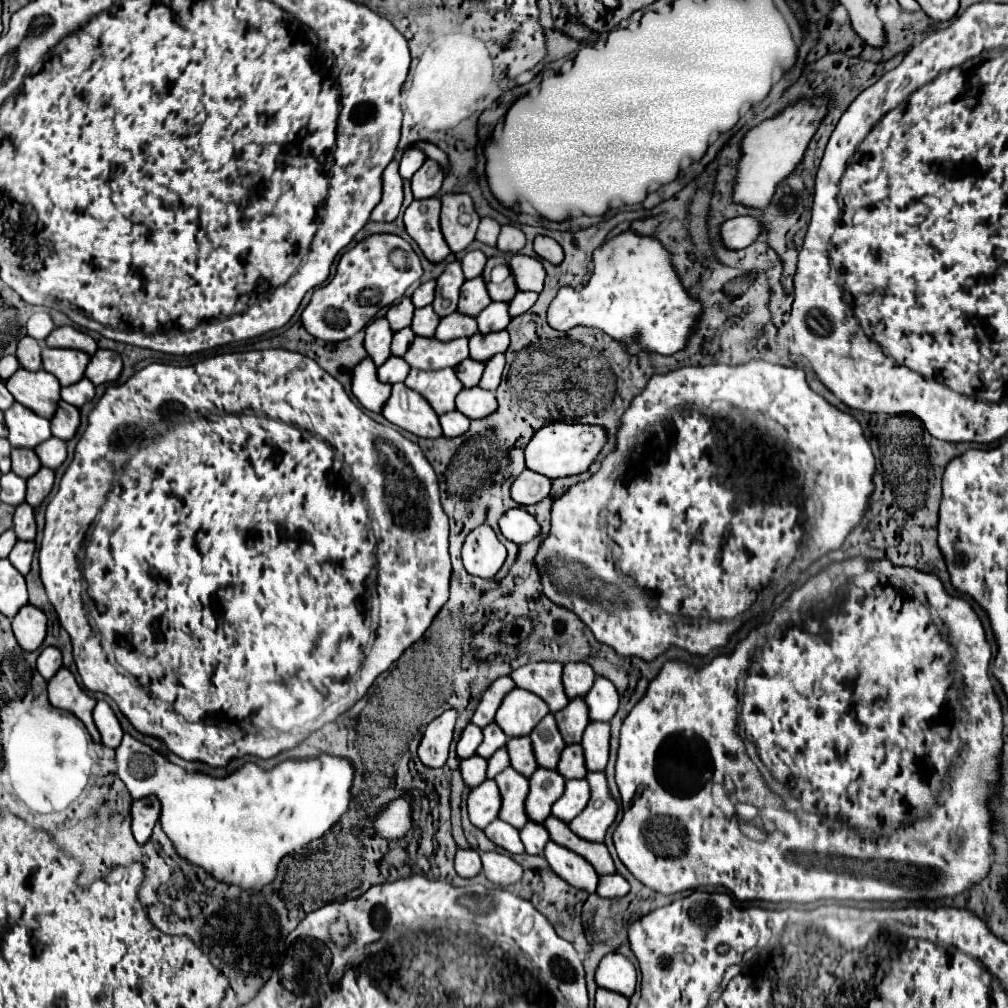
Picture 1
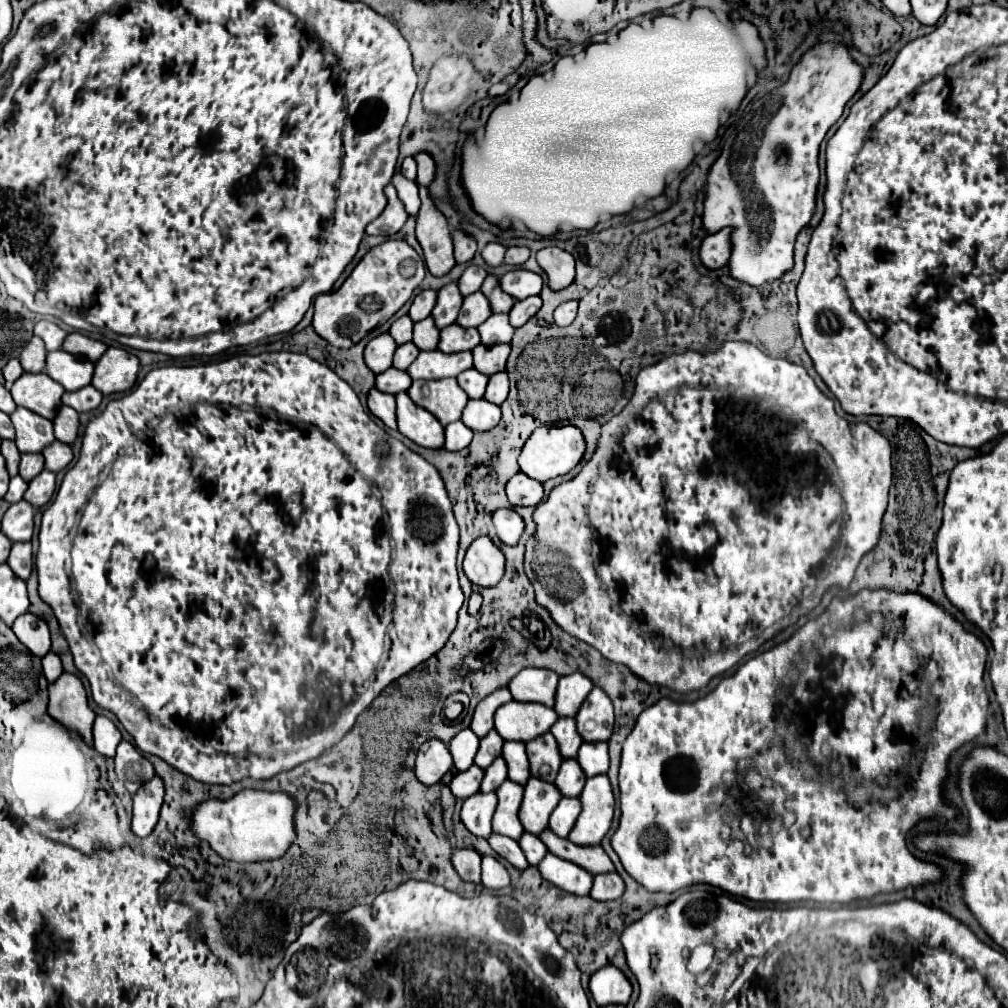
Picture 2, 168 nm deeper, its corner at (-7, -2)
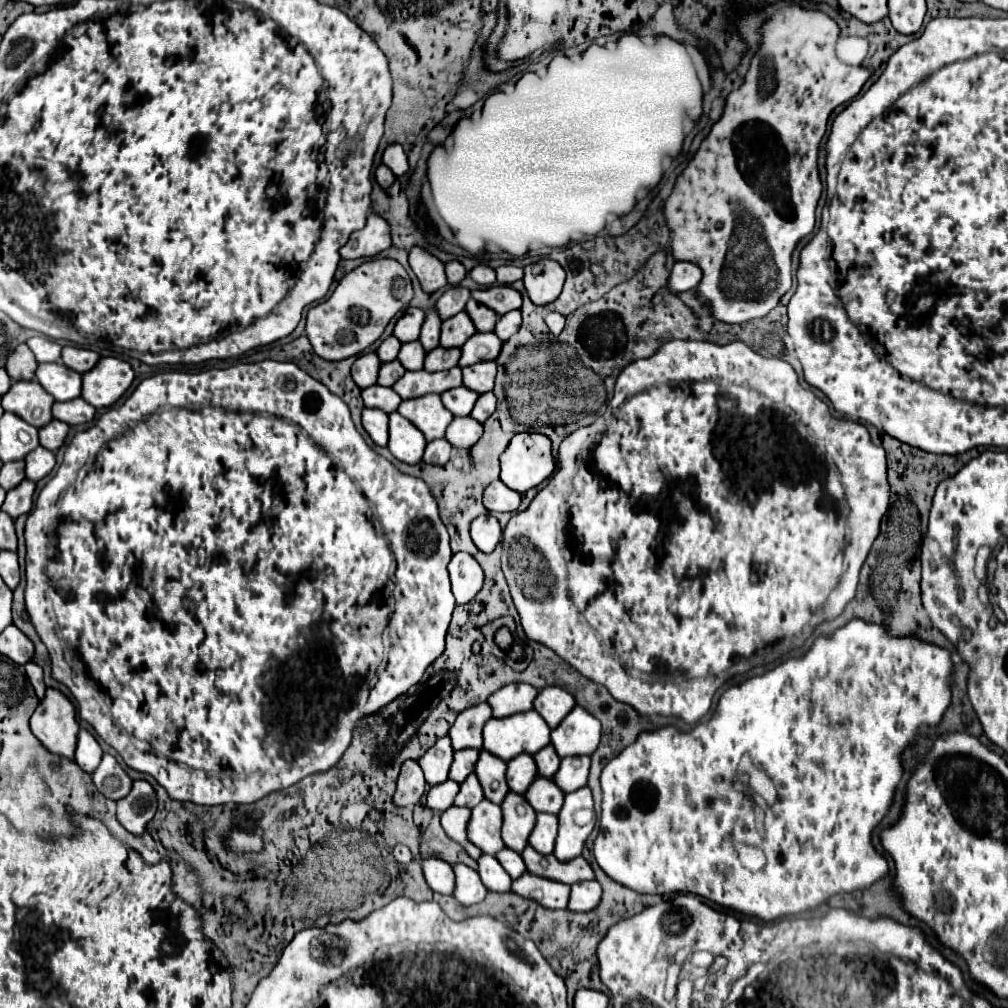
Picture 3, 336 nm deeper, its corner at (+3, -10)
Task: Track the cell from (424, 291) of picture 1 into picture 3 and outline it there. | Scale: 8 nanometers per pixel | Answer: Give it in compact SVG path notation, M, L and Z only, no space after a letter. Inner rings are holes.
M407 308L405 314L397 320L395 330L393 330L393 336L399 342L403 342L403 344L417 340L423 320L425 320L425 312L423 310L419 310L419 308Z

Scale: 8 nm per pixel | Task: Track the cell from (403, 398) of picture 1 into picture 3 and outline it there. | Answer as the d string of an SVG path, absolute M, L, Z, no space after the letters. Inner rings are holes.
M393 412L389 414L389 452L405 462L405 464L419 464L423 458L427 442L425 436L411 424L407 422L401 414Z

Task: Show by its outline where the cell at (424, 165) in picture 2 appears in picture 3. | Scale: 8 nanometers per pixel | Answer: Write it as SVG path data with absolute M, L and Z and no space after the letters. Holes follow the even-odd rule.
M389 144L383 152L383 164L389 166L389 170L393 170L395 176L403 176L409 170L407 164L407 156L403 152L403 148L399 144Z

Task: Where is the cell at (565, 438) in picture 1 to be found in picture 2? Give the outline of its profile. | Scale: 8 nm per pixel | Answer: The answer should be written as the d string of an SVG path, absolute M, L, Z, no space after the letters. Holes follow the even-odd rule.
M541 426L531 434L527 444L523 446L521 456L519 456L519 468L531 478L539 482L547 482L549 478L565 476L567 472L571 472L581 462L585 448L587 448L585 438L577 426L561 426L561 428Z

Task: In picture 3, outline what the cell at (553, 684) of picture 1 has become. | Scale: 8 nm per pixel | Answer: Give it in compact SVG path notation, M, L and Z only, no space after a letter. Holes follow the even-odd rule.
M507 684L493 692L487 698L487 704L491 706L495 718L505 718L531 710L535 696L537 688L533 688L531 684Z

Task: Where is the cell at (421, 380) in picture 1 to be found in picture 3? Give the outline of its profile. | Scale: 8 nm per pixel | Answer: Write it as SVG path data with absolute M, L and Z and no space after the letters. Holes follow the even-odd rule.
M437 394L403 400L397 412L403 418L407 418L413 426L417 426L423 432L427 442L443 438L447 426L453 420L453 414L443 406L443 402Z

